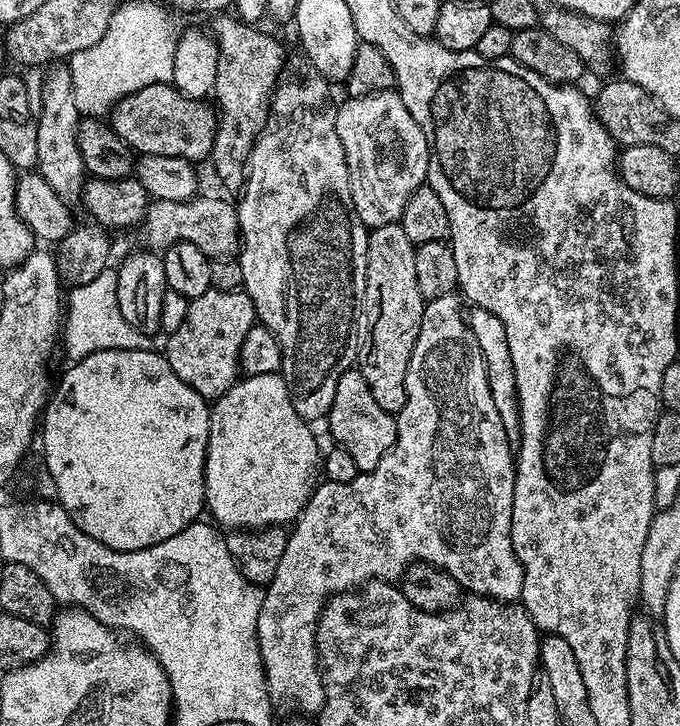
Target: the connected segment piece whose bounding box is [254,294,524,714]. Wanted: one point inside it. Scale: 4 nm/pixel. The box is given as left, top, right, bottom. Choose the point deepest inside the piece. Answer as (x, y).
(443, 495)

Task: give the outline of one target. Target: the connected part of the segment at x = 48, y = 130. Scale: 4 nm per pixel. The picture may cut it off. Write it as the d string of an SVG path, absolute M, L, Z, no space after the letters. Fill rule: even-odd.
M64 62L53 63L44 72L40 111L35 117L38 130L38 158L35 171L39 172L42 178L46 178L46 182L50 182L50 190L54 190L60 201L69 206L75 205L75 200L77 203L81 199L86 179L82 154L76 141L81 119L78 106L74 106L74 82L68 65Z

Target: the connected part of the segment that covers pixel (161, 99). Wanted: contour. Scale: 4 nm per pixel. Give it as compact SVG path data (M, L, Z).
M154 83L122 98L110 113L110 125L122 142L140 156L169 156L199 162L212 155L216 117L211 103L192 100L166 83Z

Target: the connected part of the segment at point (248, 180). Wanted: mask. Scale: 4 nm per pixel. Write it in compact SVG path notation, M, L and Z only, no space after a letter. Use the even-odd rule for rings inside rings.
M309 74L301 80L281 79L272 94L272 107L268 110L268 118L263 121L260 133L248 156L244 187L239 193L240 204L235 205L238 226L240 227L240 247L238 259L242 266L243 291L247 292L254 302L254 310L259 323L265 324L278 338L278 350L282 350L282 362L279 373L283 376L290 390L290 398L294 402L294 410L304 420L316 422L316 419L327 417L330 406L334 402L334 389L338 387L338 378L343 372L357 363L356 349L360 347L360 339L356 336L358 327L358 313L364 295L366 294L366 266L368 265L368 234L369 229L358 218L354 210L354 198L350 194L350 174L346 166L346 154L342 150L342 138L338 138L338 126L336 125L337 101L332 101L328 93L329 81L322 76Z

